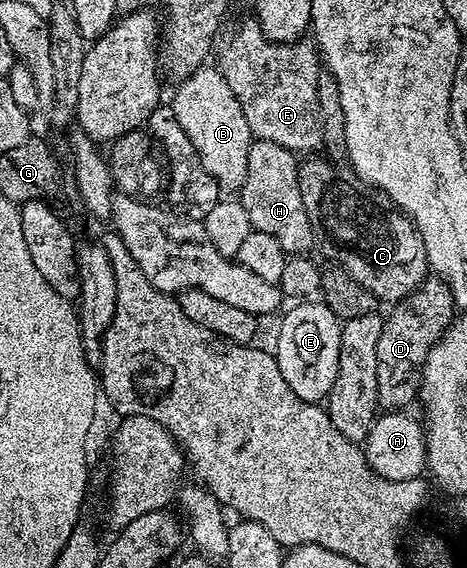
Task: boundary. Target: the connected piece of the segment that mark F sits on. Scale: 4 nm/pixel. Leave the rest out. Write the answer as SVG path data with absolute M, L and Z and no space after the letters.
M248 18L244 20L236 29L232 32L232 37L225 42L224 45L219 45L218 56L220 52L220 61L218 61L218 67L222 78L226 78L226 86L230 86L230 90L234 90L234 98L238 98L238 106L242 106L242 115L246 118L246 126L250 126L253 137L258 140L269 140L270 142L278 142L278 146L286 146L291 152L297 154L303 153L304 144L321 143L321 129L318 127L317 116L319 114L319 104L316 101L316 76L322 71L322 61L320 53L316 47L316 41L312 38L301 38L295 40L293 44L279 44L273 40L268 40L260 29L260 23L254 18Z

